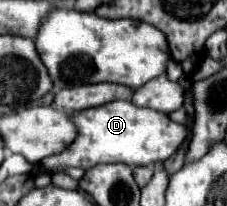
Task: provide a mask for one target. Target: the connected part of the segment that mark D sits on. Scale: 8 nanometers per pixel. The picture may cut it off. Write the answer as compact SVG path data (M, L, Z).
M111 101L99 107L73 113L73 121L79 127L77 139L63 153L43 159L43 169L51 173L61 167L91 169L99 163L123 163L129 167L145 167L157 161L167 161L167 157L175 155L189 137L189 129L185 125L171 121L165 113L137 107L131 101Z

